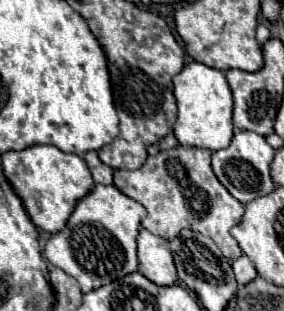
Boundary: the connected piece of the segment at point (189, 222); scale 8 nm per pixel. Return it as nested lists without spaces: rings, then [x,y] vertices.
[[[177,146],[173,150],[149,156],[137,170],[115,170],[115,186],[145,206],[147,218],[141,222],[151,234],[165,240],[175,238],[179,230],[191,228],[209,236],[225,258],[239,258],[243,252],[231,236],[231,228],[243,218],[243,204],[235,200],[211,170],[211,152],[199,148]]]

